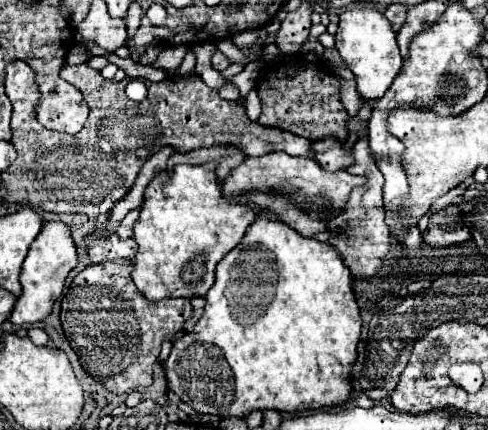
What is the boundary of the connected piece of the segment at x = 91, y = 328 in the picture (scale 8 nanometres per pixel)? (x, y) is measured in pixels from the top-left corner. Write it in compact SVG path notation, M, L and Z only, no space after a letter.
M114 259L88 265L72 279L68 293L62 299L62 329L70 341L70 347L80 357L84 371L116 395L128 393L132 389L144 389L152 383L152 365L158 361L162 341L174 341L176 333L182 331L184 321L192 315L190 299L162 299L148 305L148 301L136 289L130 271L130 259Z

